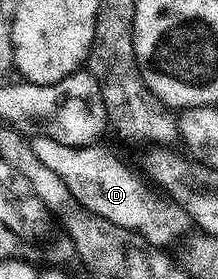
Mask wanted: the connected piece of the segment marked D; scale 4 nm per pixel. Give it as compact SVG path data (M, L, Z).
M44 136L34 137L32 144L37 158L62 178L75 200L87 212L108 218L115 225L133 230L150 244L162 248L168 247L167 244L176 239L177 242L180 239L179 234L184 235L192 227L191 219L181 205L152 189L141 176L140 179L113 151L105 147L105 144L75 148Z

